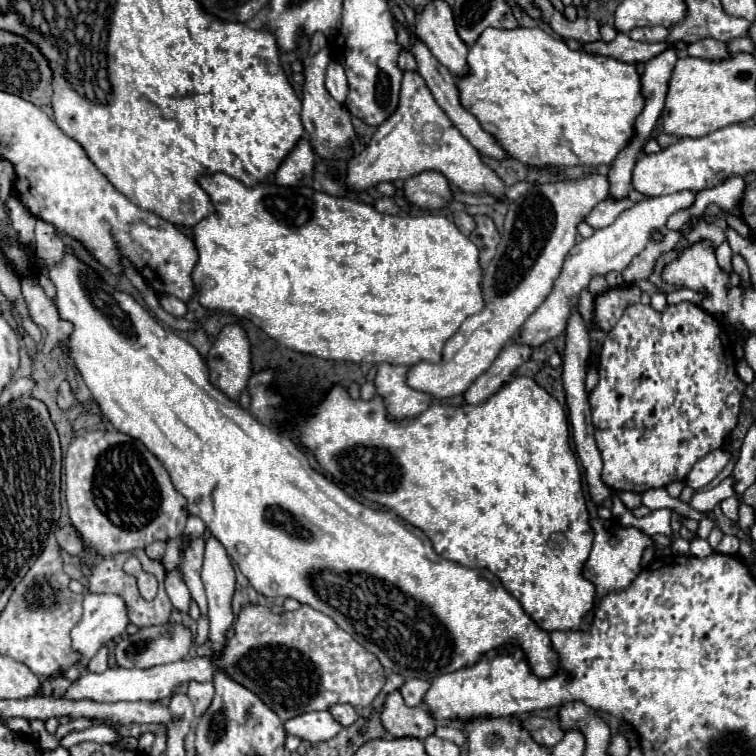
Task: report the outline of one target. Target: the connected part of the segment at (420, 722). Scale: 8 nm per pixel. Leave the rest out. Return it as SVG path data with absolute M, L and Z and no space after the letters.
M400 691L386 697L380 721L392 739L414 737L422 741L434 733L434 719L430 711L426 707L408 707Z

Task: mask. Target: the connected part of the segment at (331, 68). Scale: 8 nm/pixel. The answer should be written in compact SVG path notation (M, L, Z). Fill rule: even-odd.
M332 61L328 65L328 71L326 71L326 89L330 91L330 95L338 103L344 103L344 99L348 95L348 81L346 81L346 73L344 73L342 65L336 63L336 61Z

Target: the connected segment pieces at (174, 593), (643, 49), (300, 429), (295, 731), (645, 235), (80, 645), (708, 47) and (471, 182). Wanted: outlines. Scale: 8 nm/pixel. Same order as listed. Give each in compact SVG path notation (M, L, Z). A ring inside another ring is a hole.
M174 569L174 571L170 571L166 575L166 593L168 593L172 605L178 611L186 613L190 609L190 593L188 593L184 577L182 577L182 573L178 569Z
M620 33L620 35L616 35L616 39L612 43L596 41L596 43L586 43L584 47L586 47L588 53L614 57L622 63L648 63L656 55L664 53L670 47L670 43L668 41L640 43L640 41L632 41L626 33Z
M518 375L514 379L510 379L508 383L504 383L492 397L488 397L482 405L460 405L460 407L452 407L446 403L436 403L430 405L422 415L418 417L408 417L408 419L390 419L386 415L386 405L382 397L374 397L372 401L354 401L350 399L348 391L340 385L332 385L332 389L328 389L324 401L320 401L318 405L314 405L308 413L304 413L304 417L300 417L300 421L296 421L296 437L300 441L300 445L304 445L306 449L310 449L316 457L316 461L320 463L320 467L330 473L336 481L354 487L356 493L360 493L364 499L374 501L382 507L394 509L394 513L412 523L414 527L422 529L428 539L434 545L434 551L438 555L442 555L444 559L456 561L460 565L470 565L470 567L484 567L490 573L494 573L504 589L516 597L520 601L520 605L524 607L524 611L530 615L530 619L544 631L576 631L582 627L582 617L584 613L588 613L594 607L594 585L590 581L586 581L582 577L582 565L588 559L588 553L592 549L592 539L594 533L588 525L588 511L586 511L586 501L582 495L582 481L580 481L580 469L576 463L576 457L568 445L568 421L566 413L562 409L562 405L546 391L542 389L534 379Z
M328 711L302 713L300 717L292 717L292 719L284 721L284 731L288 735L294 735L308 743L328 741L336 733L340 733L340 729L342 729L342 725L336 723Z
M680 191L680 193L672 193L672 195L642 199L642 201L634 203L630 209L622 211L620 217L612 225L608 225L604 229L598 229L598 231L594 231L592 237L582 239L580 243L576 243L570 249L570 253L566 255L564 269L562 269L560 277L556 279L554 291L528 317L528 321L520 329L520 335L514 337L514 341L526 343L526 345L536 349L544 341L562 335L564 329L566 329L566 323L568 323L568 319L572 315L572 309L578 303L578 295L580 295L582 289L588 287L590 279L594 275L606 275L610 271L624 271L628 267L628 263L632 261L632 257L636 257L640 251L644 251L644 247L648 245L652 233L656 229L662 229L672 213L692 207L694 199L696 199L696 193L692 193L692 191Z
M88 593L84 597L82 607L84 607L84 613L82 613L80 621L74 625L72 633L70 633L70 637L72 637L72 651L80 653L80 661L76 661L72 667L60 671L60 675L64 679L70 679L70 681L76 681L82 673L86 673L86 665L98 653L98 649L104 647L106 643L114 641L116 637L120 637L124 633L126 625L130 623L128 615L126 615L126 605L124 605L122 597L118 597L118 595L94 595L94 593Z
M700 39L692 45L688 45L686 53L690 57L700 57L700 59L708 59L708 61L724 61L730 57L726 43L716 41L716 39Z
M404 71L400 101L396 111L376 129L366 149L348 163L348 187L352 191L366 191L382 181L408 179L422 171L440 171L448 181L458 185L464 193L486 191L500 203L506 203L504 181L480 159L478 151L452 125L448 115L434 101L426 81L418 71Z

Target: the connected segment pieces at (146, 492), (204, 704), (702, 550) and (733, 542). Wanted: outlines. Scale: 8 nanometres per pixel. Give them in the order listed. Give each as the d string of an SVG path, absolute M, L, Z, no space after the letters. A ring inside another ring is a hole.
M88 431L78 435L66 451L64 473L70 521L82 535L90 553L112 557L122 551L146 547L156 539L168 541L182 535L184 523L188 519L186 499L174 489L168 471L140 441L134 441L120 431Z
M190 681L188 687L188 697L194 703L196 709L196 717L200 717L212 703L214 697L214 685L212 683L198 683L198 681Z
M696 538L690 542L690 555L694 557L706 557L714 551L705 539Z
M724 535L720 545L716 547L716 551L722 555L736 555L738 553L738 539L734 535Z

